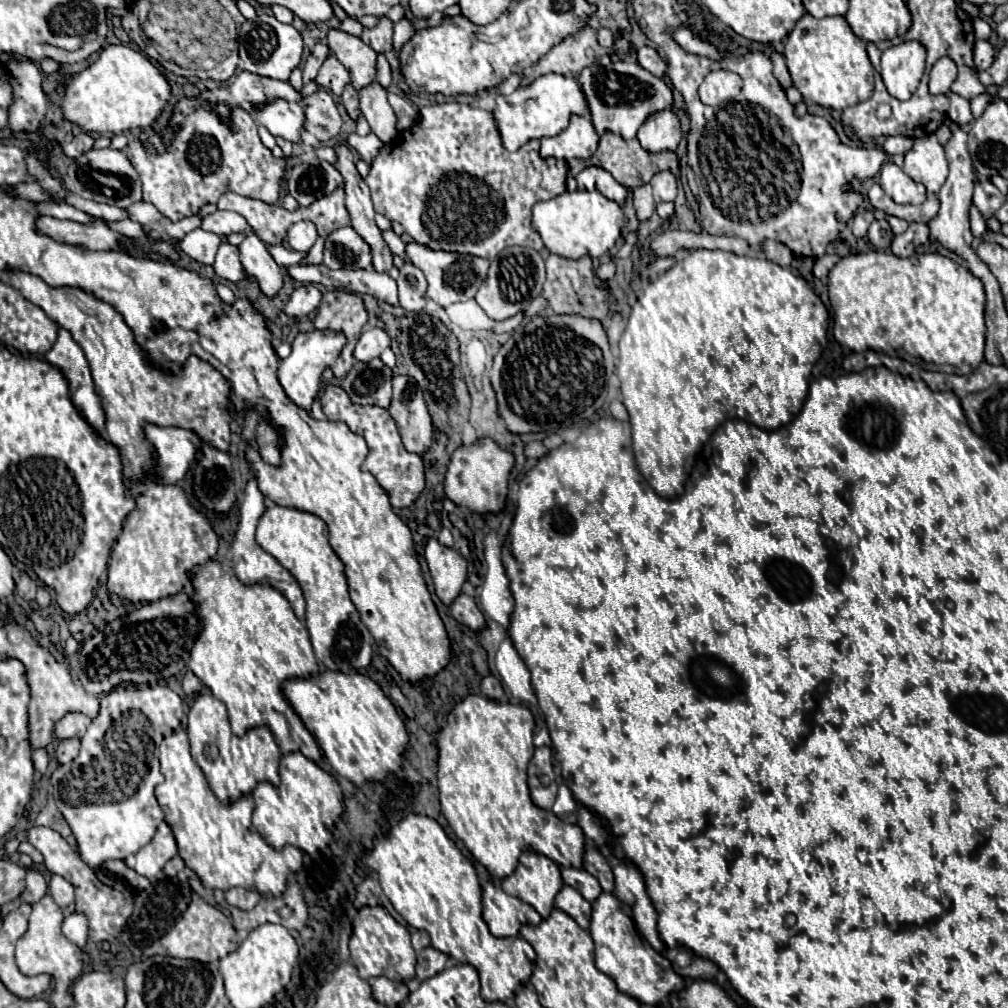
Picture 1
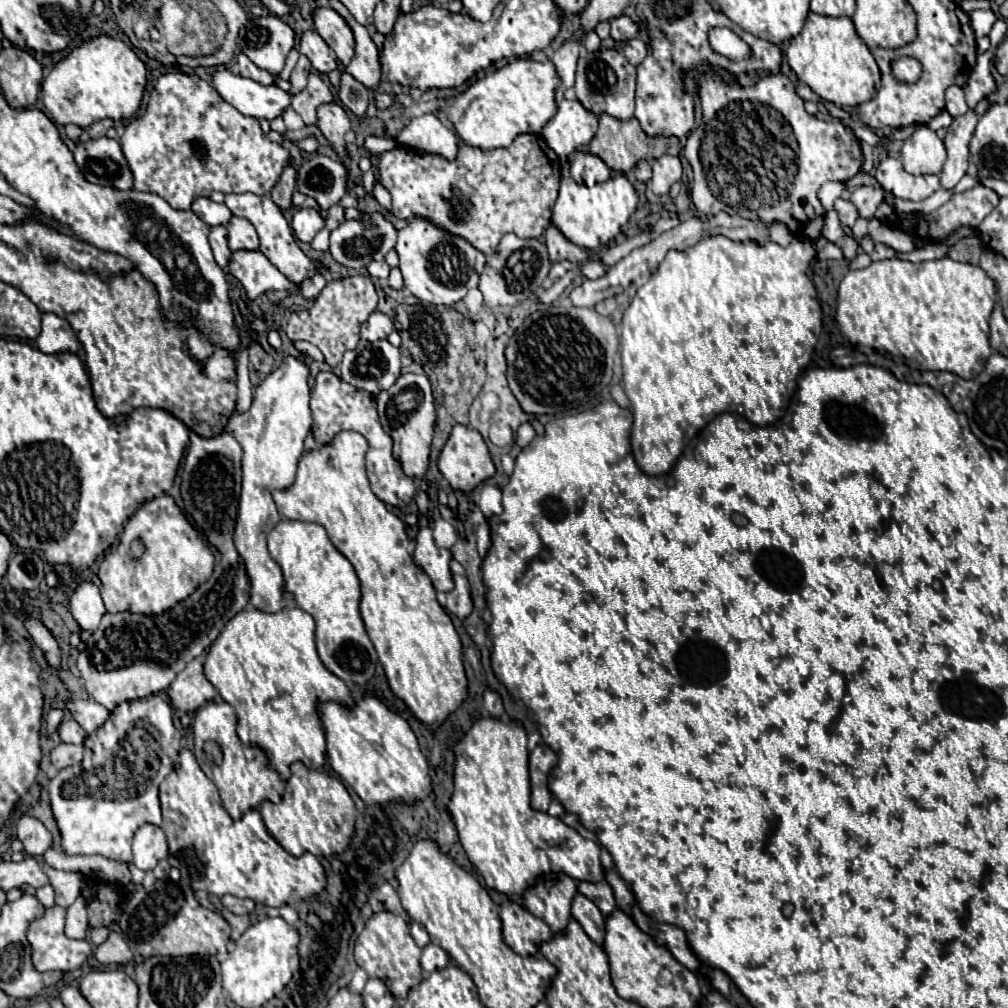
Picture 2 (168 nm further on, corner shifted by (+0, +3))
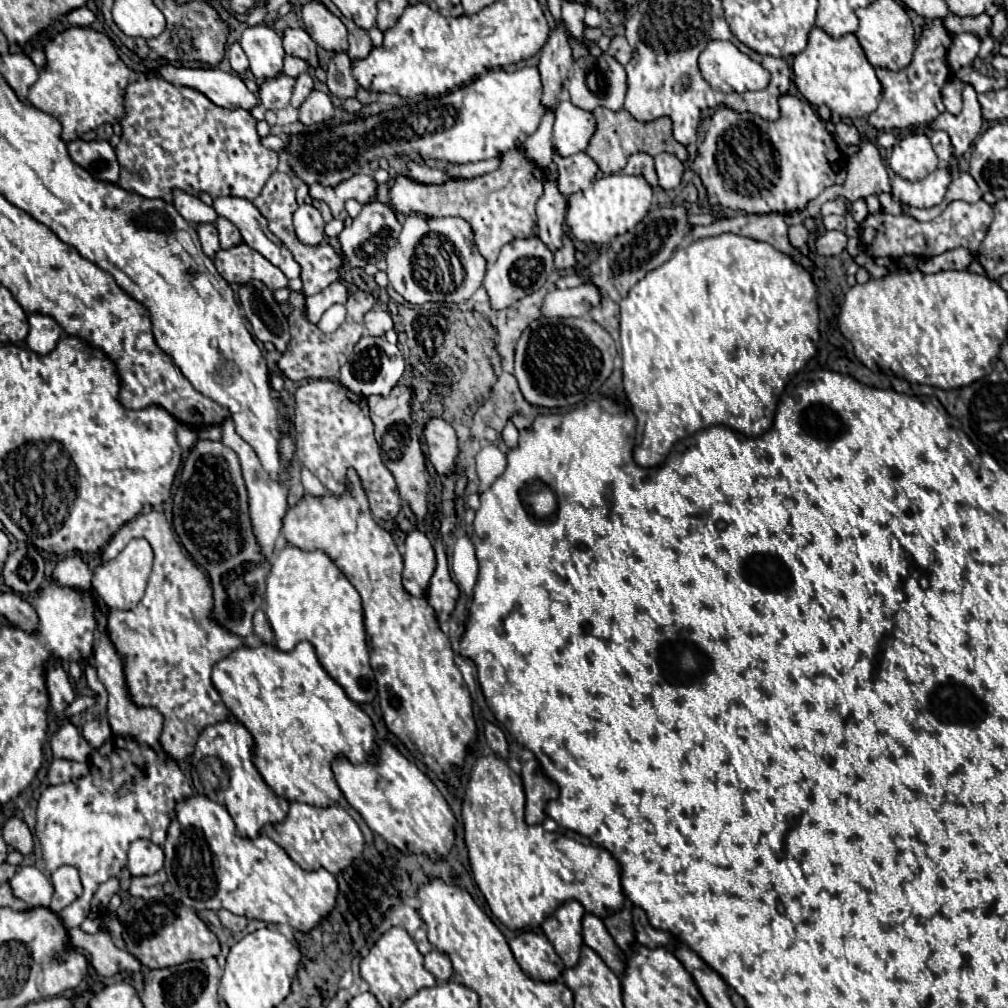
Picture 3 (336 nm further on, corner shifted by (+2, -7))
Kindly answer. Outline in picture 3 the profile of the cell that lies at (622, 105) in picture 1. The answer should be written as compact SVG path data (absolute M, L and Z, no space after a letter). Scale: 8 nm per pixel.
M586 55L574 61L572 77L568 81L568 91L572 97L572 103L584 111L594 111L596 107L606 107L612 111L620 111L624 107L624 93L628 89L624 67L610 55Z

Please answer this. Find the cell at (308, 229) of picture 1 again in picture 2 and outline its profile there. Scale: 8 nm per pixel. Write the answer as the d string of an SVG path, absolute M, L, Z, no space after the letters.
M302 207L298 211L294 211L294 217L292 217L292 229L294 229L294 235L304 241L304 243L310 243L314 239L314 235L324 227L324 219L320 217L320 213L316 209L308 209L308 207Z

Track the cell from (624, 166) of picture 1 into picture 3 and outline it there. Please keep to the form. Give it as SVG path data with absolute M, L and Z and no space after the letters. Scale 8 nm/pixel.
M598 107L594 111L594 117L596 117L596 133L590 139L590 145L586 147L586 153L596 161L600 171L606 173L606 175L622 171L632 153L648 153L652 157L658 155L658 153L672 153L680 161L688 161L690 159L686 147L680 145L672 137L672 123L666 117L656 119L652 123L638 123L626 109L620 109L620 111L614 113L614 111L608 111L604 107Z

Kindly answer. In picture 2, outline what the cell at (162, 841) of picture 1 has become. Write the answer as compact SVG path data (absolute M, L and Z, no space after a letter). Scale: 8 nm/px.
M142 825L132 839L132 853L134 865L138 869L142 871L154 869L160 859L168 857L168 843L164 831L154 825Z

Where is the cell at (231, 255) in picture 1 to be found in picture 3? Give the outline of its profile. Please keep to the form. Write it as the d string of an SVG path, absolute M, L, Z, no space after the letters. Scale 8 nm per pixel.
M196 225L196 231L198 231L200 243L202 243L202 251L204 251L210 259L214 259L216 253L220 251L220 239L218 239L216 227L214 227L214 225Z

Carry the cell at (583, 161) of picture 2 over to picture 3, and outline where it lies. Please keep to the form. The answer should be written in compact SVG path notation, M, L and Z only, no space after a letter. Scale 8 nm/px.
M574 153L570 157L558 157L556 165L560 169L558 189L562 195L572 195L590 189L598 173L598 165L586 153Z

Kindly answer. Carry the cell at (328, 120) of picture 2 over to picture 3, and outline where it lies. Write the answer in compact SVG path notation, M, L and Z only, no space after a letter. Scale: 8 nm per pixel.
M312 91L310 97L302 103L298 115L300 115L300 121L304 125L324 123L324 121L330 121L334 117L334 105L326 93Z

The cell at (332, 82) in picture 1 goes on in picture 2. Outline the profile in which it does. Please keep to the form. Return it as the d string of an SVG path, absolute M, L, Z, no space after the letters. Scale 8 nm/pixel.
M304 31L302 33L298 51L310 59L312 67L318 73L328 73L328 71L336 69L336 55L334 55L334 51L330 51L326 41L316 31Z

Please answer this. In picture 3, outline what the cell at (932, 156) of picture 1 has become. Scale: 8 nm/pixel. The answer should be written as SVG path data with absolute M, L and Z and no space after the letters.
M914 133L898 141L890 155L890 167L894 169L894 173L908 181L924 179L928 173L936 171L938 165L940 159L924 133Z

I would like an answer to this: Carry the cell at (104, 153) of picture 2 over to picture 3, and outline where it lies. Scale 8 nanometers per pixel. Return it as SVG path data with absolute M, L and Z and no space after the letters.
M70 141L68 153L76 165L86 169L96 181L118 183L118 161L108 141Z

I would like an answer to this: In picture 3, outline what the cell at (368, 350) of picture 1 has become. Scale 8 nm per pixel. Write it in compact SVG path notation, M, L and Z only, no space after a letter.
M372 309L364 315L364 327L368 331L368 335L374 335L374 337L384 337L386 331L392 329L392 319L386 311L382 309Z

